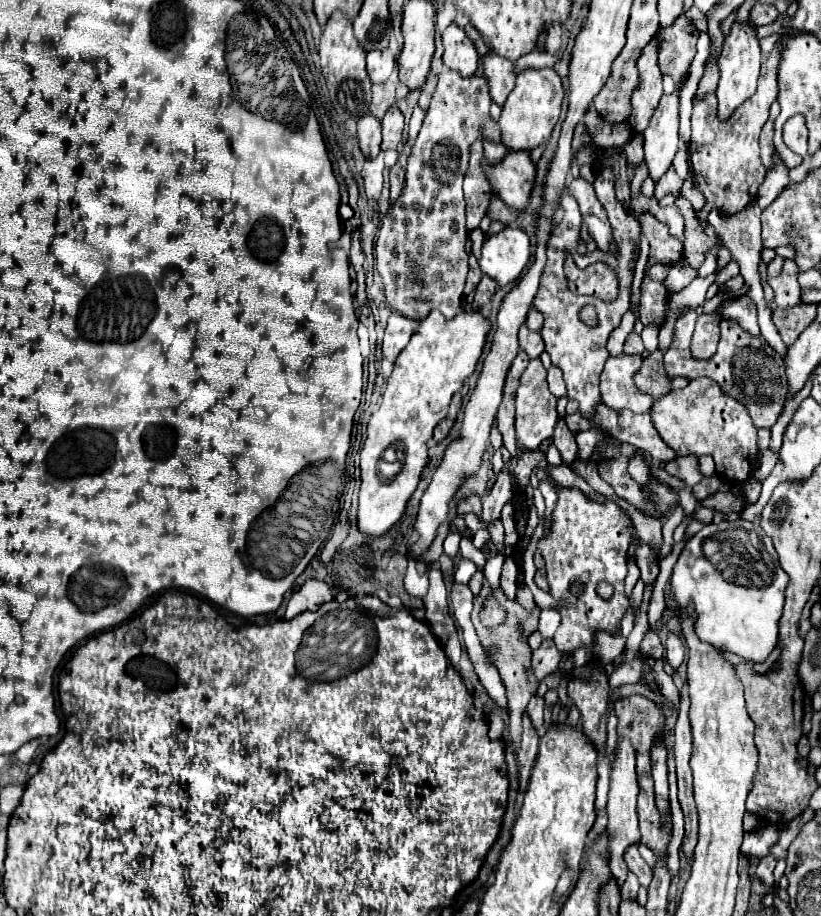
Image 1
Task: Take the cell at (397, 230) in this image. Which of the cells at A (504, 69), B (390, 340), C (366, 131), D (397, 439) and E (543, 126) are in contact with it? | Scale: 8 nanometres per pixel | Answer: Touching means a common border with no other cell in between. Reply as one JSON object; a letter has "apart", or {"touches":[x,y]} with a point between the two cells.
{"A":{"touches":[488,87]},"B":{"touches":[406,317]},"C":"apart","D":{"touches":[442,314]},"E":{"touches":[499,130]}}

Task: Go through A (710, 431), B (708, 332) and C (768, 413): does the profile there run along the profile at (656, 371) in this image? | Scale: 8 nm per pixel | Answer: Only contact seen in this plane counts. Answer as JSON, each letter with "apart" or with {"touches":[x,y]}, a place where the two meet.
{"A":{"touches":[662,395]},"B":"apart","C":{"touches":[664,368]}}

